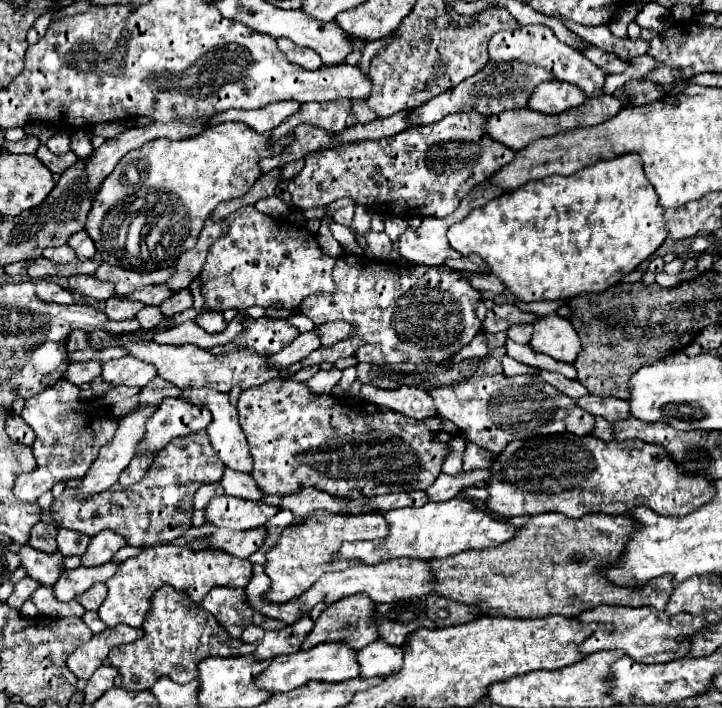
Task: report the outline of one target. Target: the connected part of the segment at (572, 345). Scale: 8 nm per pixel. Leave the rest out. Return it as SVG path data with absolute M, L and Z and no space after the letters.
M548 314L540 316L540 320L534 324L530 346L536 352L552 356L554 360L572 364L580 352L580 338L566 318L558 314Z

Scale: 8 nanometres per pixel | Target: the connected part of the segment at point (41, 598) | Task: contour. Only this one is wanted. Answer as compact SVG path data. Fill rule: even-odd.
M40 586L32 598L30 598L38 612L44 616L52 616L52 618L66 618L66 616L84 616L84 606L78 604L76 600L70 602L58 602L52 588L50 586Z

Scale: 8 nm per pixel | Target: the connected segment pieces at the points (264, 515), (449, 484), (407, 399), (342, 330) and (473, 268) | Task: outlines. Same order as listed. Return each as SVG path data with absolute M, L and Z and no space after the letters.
M216 496L212 498L206 510L208 510L208 524L216 528L248 530L266 524L280 508L234 496Z
M470 470L470 472L460 472L458 476L440 474L436 482L426 490L426 494L434 502L444 502L448 498L454 498L468 486L476 486L478 482L488 482L488 476L490 476L488 470Z
M362 386L360 388L360 398L366 402L372 402L376 406L392 408L404 416L416 418L416 420L426 420L436 416L436 406L432 396L424 392L418 386L402 386L398 390L382 390L376 386Z
M342 320L340 322L330 322L330 324L322 324L316 328L318 334L320 334L320 340L322 340L322 346L332 346L340 340L346 340L352 336L354 328L350 324L344 324Z
M466 256L466 258L458 258L458 260L448 260L448 266L456 268L456 270L468 270L468 272L488 272L488 264L484 264L484 260L480 260L480 256Z

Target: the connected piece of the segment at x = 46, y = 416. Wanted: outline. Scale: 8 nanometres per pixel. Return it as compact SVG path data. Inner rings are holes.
M58 380L52 388L42 394L28 398L20 414L30 428L36 432L36 442L32 444L38 468L34 472L22 474L16 480L14 496L20 502L36 502L44 492L50 492L58 480L82 478L98 456L98 450L106 446L116 432L118 420L110 416L110 410L96 400L78 400L78 388L68 384L68 380ZM100 440L100 446L98 446Z

